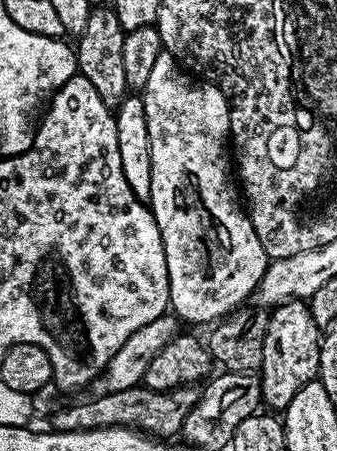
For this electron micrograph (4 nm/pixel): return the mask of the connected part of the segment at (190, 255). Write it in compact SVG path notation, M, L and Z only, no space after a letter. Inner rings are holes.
M164 49L160 57L156 57L152 73L148 73L148 85L140 92L148 121L152 157L148 206L162 234L170 286L169 310L183 324L210 325L243 306L249 300L246 298L249 295L251 298L257 292L258 282L264 277L268 260L264 247L260 245L260 237L256 237L256 229L252 229L249 214L240 202L239 192L235 184L234 187L230 184L231 168L230 171L226 168L230 103L216 84L186 79L185 74L187 72L180 66L179 60Z

